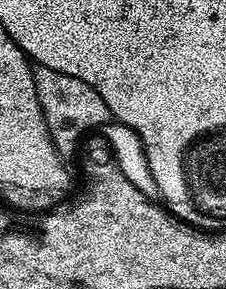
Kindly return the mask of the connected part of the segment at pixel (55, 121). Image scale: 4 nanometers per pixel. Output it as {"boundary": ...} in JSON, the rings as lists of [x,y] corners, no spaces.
{"boundary":[[[36,66],[32,75],[36,85],[36,99],[40,102],[56,151],[61,158],[71,159],[83,134],[88,134],[91,130],[99,131],[110,121],[106,100],[102,100],[102,96],[98,96],[98,92],[90,88],[90,84],[78,80],[78,76],[66,76],[66,72],[54,72],[54,68],[45,66]]]}

